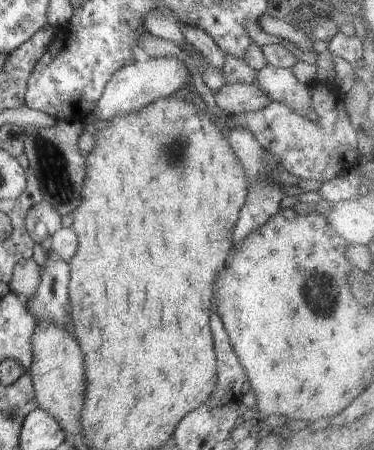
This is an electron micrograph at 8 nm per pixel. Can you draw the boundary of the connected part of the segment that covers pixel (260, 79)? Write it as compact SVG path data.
M267 65L256 72L255 84L271 101L285 104L309 119L315 120L317 118L316 113L312 110L309 85L299 82L291 69Z

